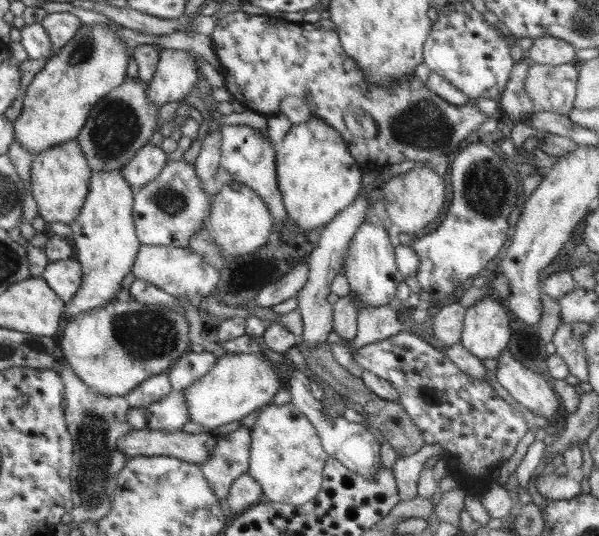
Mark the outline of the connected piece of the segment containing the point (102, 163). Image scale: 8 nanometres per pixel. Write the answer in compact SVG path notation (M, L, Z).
M138 77L128 79L95 105L86 118L76 141L91 170L121 170L156 130L158 107L147 99L147 83Z

